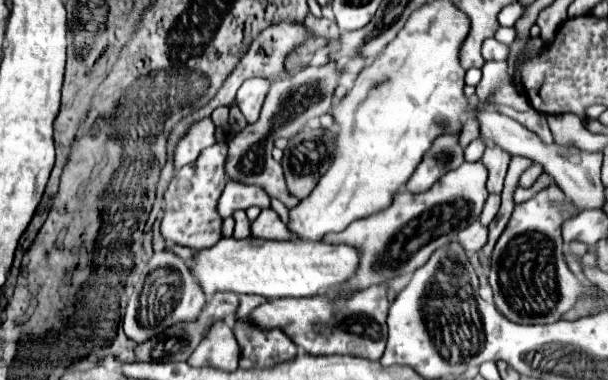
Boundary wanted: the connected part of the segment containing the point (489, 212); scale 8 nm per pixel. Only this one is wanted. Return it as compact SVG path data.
M489 194L489 198L487 198L487 202L485 202L485 206L483 206L483 212L481 212L481 224L489 224L493 218L495 218L495 214L497 214L497 210L499 210L499 204L501 204L501 196L499 194Z

